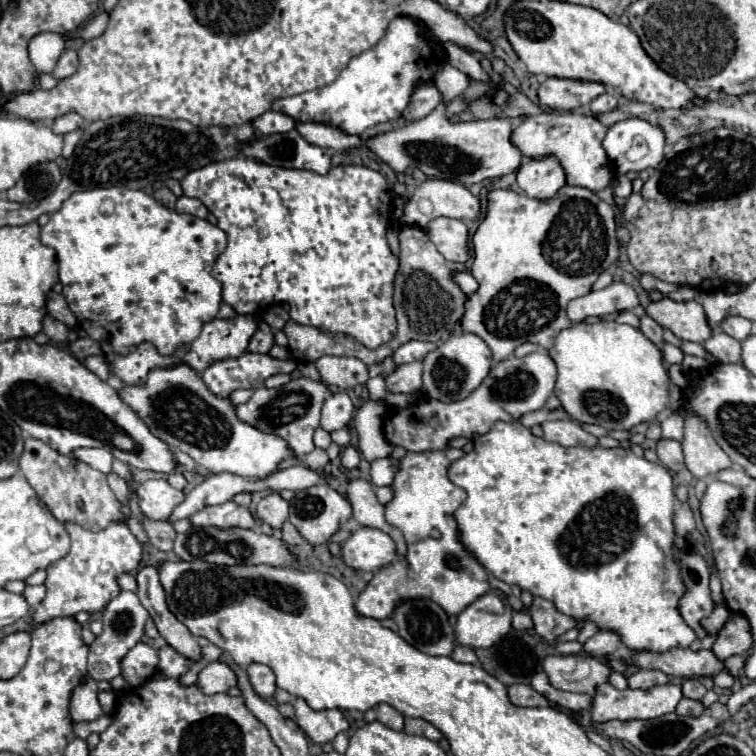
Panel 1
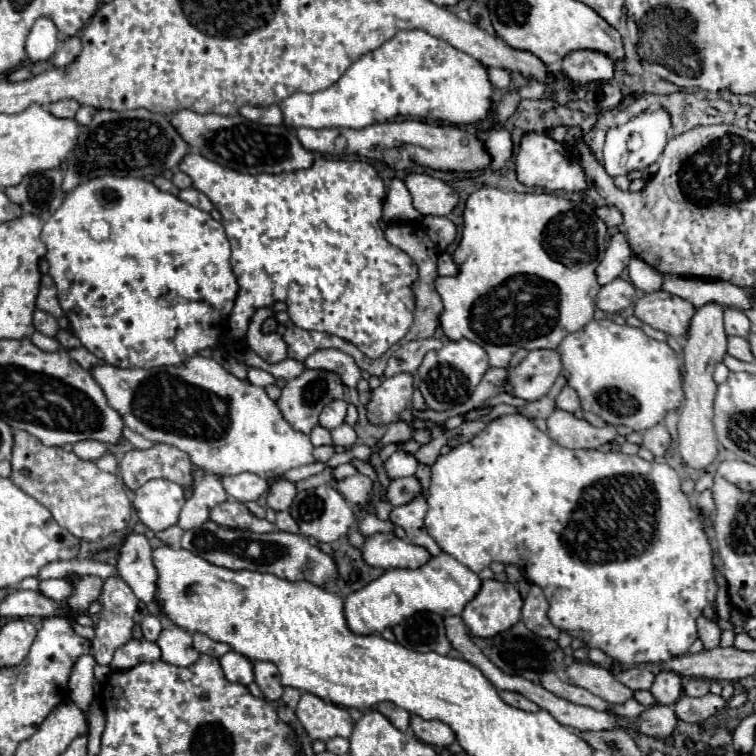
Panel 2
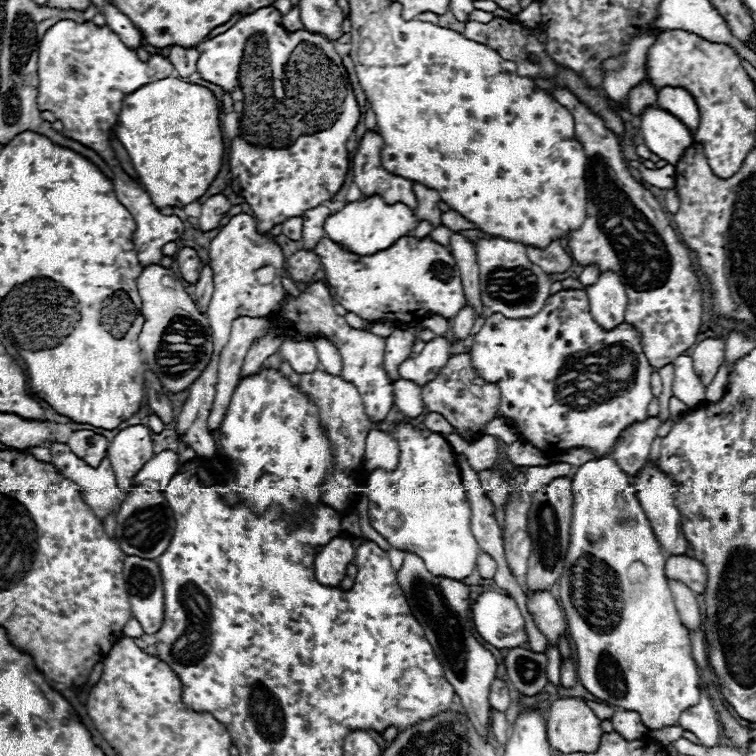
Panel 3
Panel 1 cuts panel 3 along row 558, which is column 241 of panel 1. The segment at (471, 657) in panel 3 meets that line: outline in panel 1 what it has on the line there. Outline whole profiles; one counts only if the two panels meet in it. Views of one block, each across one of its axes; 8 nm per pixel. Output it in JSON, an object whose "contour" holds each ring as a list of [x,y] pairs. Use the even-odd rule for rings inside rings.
{"contour":[[[298,378],[280,388],[256,388],[248,402],[236,406],[238,420],[258,428],[264,434],[276,434],[286,440],[294,458],[302,458],[314,450],[312,434],[320,426],[320,410],[328,396],[324,382],[312,378]]]}

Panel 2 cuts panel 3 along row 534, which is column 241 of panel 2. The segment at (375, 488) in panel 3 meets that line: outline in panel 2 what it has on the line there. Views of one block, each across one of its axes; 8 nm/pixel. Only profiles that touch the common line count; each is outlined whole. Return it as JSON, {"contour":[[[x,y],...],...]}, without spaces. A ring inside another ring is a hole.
{"contour":[[[192,356],[180,366],[162,366],[162,368],[116,368],[112,364],[96,366],[90,370],[94,380],[104,390],[108,404],[124,418],[124,424],[142,434],[152,442],[162,442],[186,452],[194,466],[206,468],[216,476],[232,476],[242,472],[252,472],[264,480],[274,480],[284,472],[312,464],[312,442],[306,434],[294,432],[290,424],[282,418],[274,400],[268,398],[264,388],[242,382],[214,358]]]}

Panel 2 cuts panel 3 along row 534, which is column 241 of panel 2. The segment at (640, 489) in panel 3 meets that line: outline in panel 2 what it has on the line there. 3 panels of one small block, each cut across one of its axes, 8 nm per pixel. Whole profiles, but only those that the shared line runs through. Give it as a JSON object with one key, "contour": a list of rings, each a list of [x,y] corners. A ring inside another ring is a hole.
{"contour":[[[228,652],[220,658],[220,666],[224,670],[226,680],[230,682],[238,682],[248,686],[254,680],[254,672],[252,672],[252,662],[246,660],[242,654],[238,652]]]}

